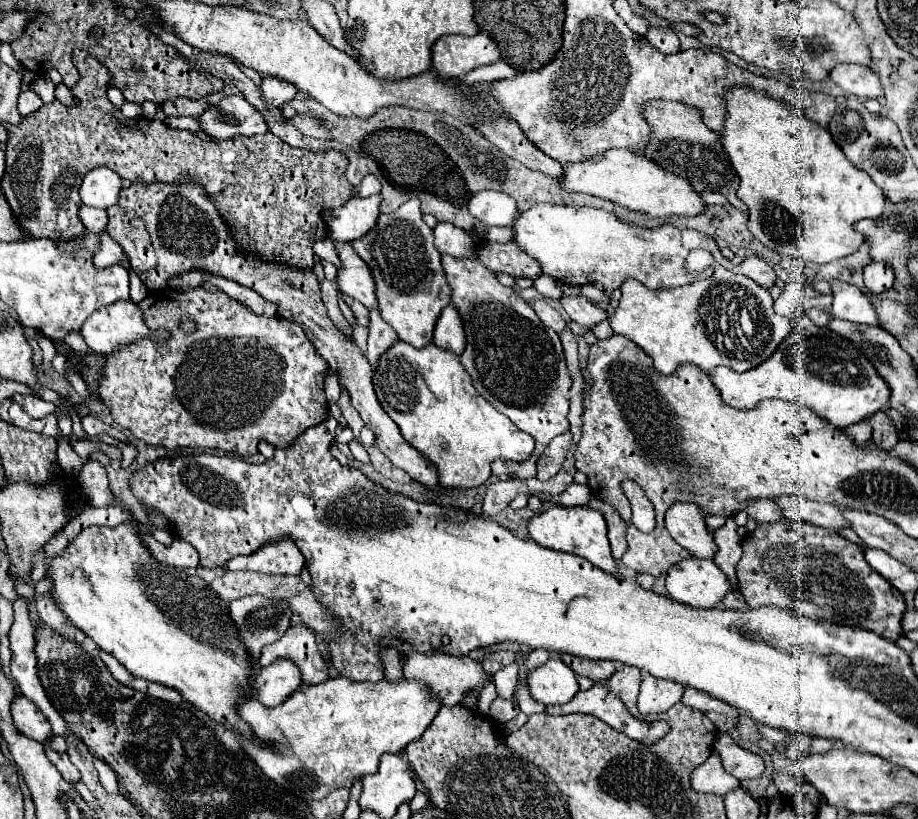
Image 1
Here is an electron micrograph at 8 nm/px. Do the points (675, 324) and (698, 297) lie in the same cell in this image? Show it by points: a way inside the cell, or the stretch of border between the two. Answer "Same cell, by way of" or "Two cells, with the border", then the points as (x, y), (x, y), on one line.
Same cell, by way of (682, 311)

